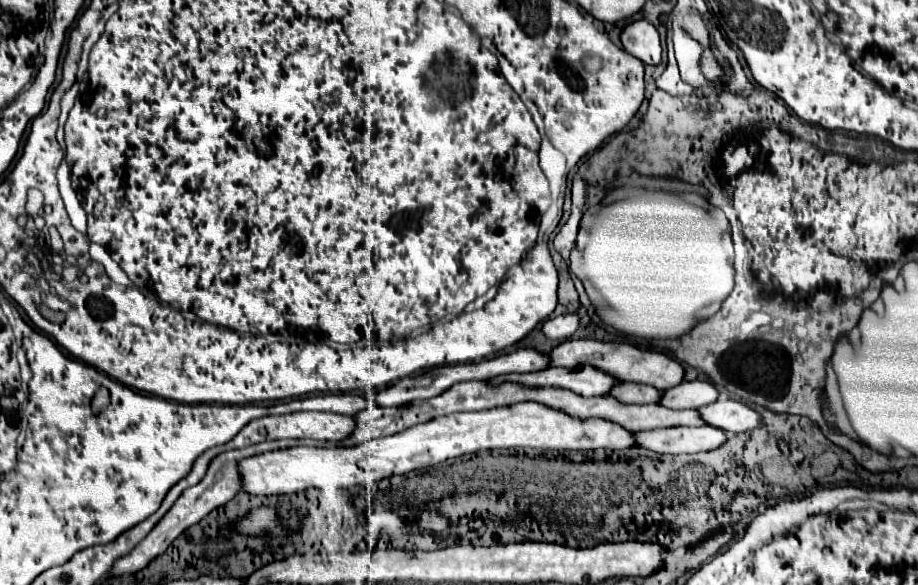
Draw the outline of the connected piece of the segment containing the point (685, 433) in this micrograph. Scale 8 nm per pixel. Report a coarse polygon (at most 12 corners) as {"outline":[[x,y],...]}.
{"outline":[[716,426],[664,428],[636,434],[658,454],[720,448],[728,436]]}

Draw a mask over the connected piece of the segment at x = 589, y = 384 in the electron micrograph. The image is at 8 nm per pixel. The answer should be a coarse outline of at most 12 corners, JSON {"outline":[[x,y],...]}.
{"outline":[[546,368],[508,374],[526,386],[562,386],[580,396],[602,396],[618,384],[598,368]]}

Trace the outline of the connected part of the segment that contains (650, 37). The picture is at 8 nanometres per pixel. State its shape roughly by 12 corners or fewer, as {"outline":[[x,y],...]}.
{"outline":[[638,20],[620,34],[622,46],[644,64],[660,64],[658,30]]}

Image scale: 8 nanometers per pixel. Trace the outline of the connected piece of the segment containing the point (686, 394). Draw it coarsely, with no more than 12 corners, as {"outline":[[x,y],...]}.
{"outline":[[708,380],[682,382],[664,392],[662,406],[702,408],[718,400]]}

